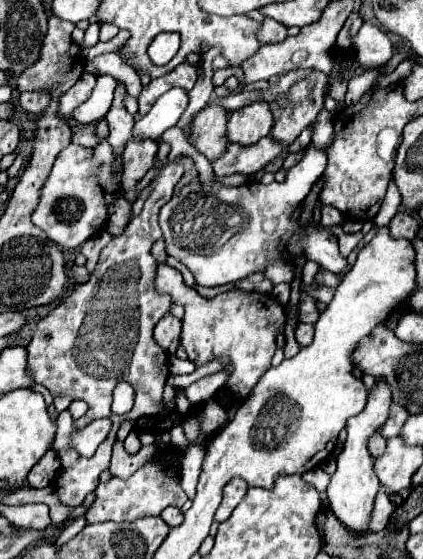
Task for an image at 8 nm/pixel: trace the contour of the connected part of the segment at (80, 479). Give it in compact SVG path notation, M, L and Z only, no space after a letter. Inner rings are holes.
M170 162L162 168L160 176L154 182L154 192L144 202L142 212L128 222L126 232L122 236L114 236L112 242L102 250L92 278L86 284L78 286L70 298L66 298L60 306L56 306L46 318L42 318L38 322L36 332L26 348L28 350L28 374L34 382L44 384L54 398L70 396L74 400L88 402L88 412L82 418L74 421L76 428L85 427L88 422L92 422L96 418L108 418L108 416L112 418L112 430L92 458L82 457L76 450L67 450L58 454L60 455L61 467L58 480L56 480L56 492L58 492L60 500L68 506L80 506L82 500L96 488L100 472L104 472L108 468L112 446L116 442L116 432L118 432L120 424L124 420L138 420L142 416L154 416L160 412L162 388L166 384L170 370L168 370L168 354L154 342L152 330L164 318L164 314L170 310L172 304L170 304L168 296L156 294L156 290L152 290L152 274L156 272L156 260L154 260L150 248L152 248L154 240L158 240L162 236L160 226L158 226L158 210L172 198L174 184L180 178L182 178L180 166ZM120 380L126 380L136 388L134 408L124 416L116 416L110 410L112 390Z

